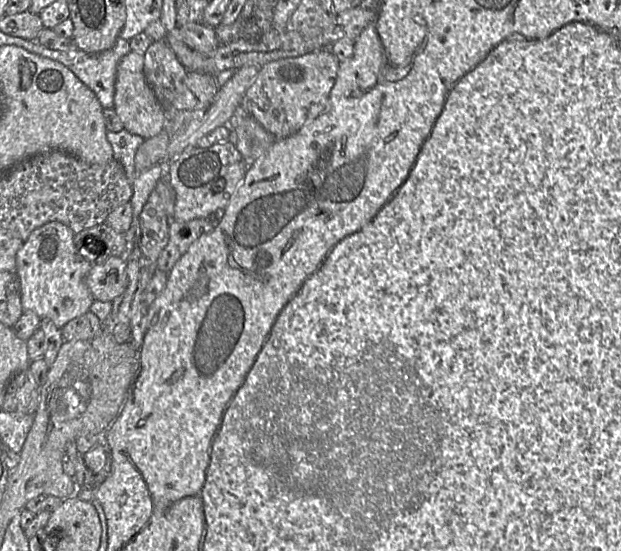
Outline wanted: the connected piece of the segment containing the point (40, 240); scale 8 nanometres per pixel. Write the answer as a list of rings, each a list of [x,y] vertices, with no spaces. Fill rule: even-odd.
[[[50,221],[34,229],[16,253],[23,311],[51,320],[58,329],[89,312],[94,302],[85,283],[93,265],[78,254],[73,236],[74,232],[64,223]]]

